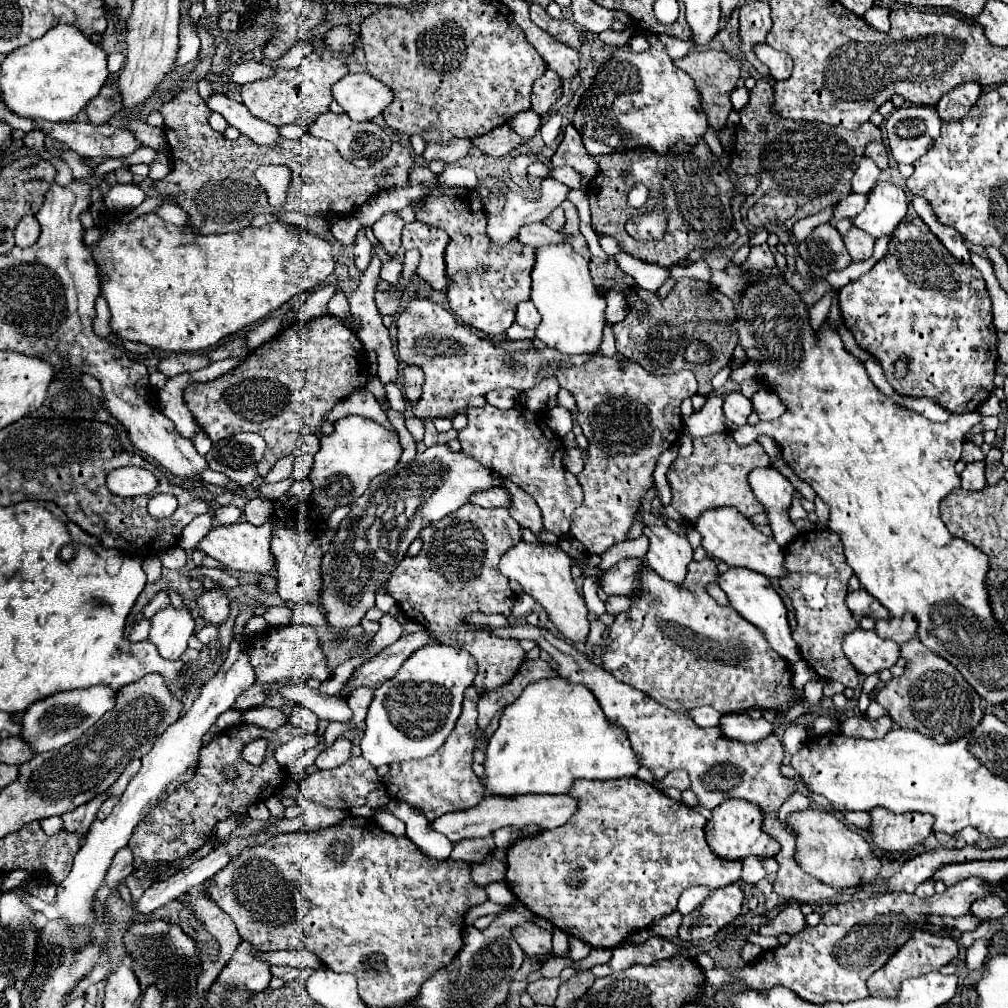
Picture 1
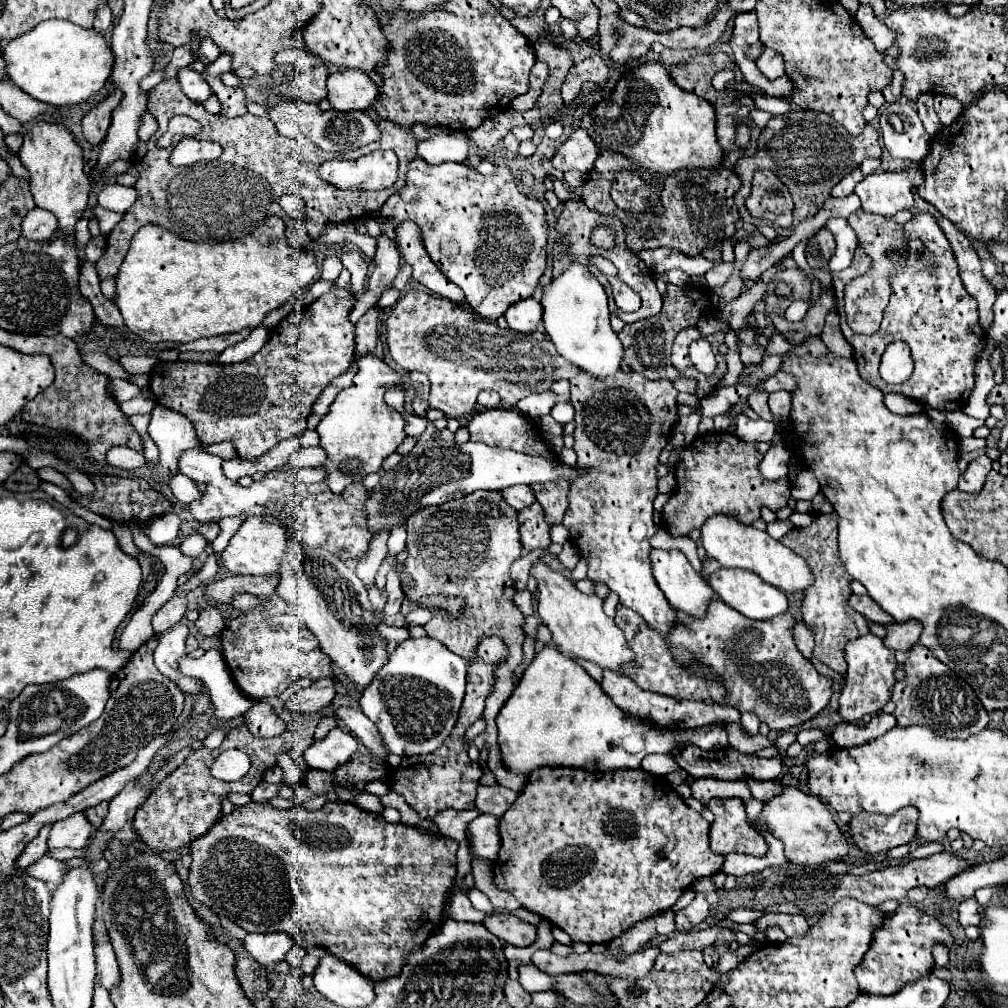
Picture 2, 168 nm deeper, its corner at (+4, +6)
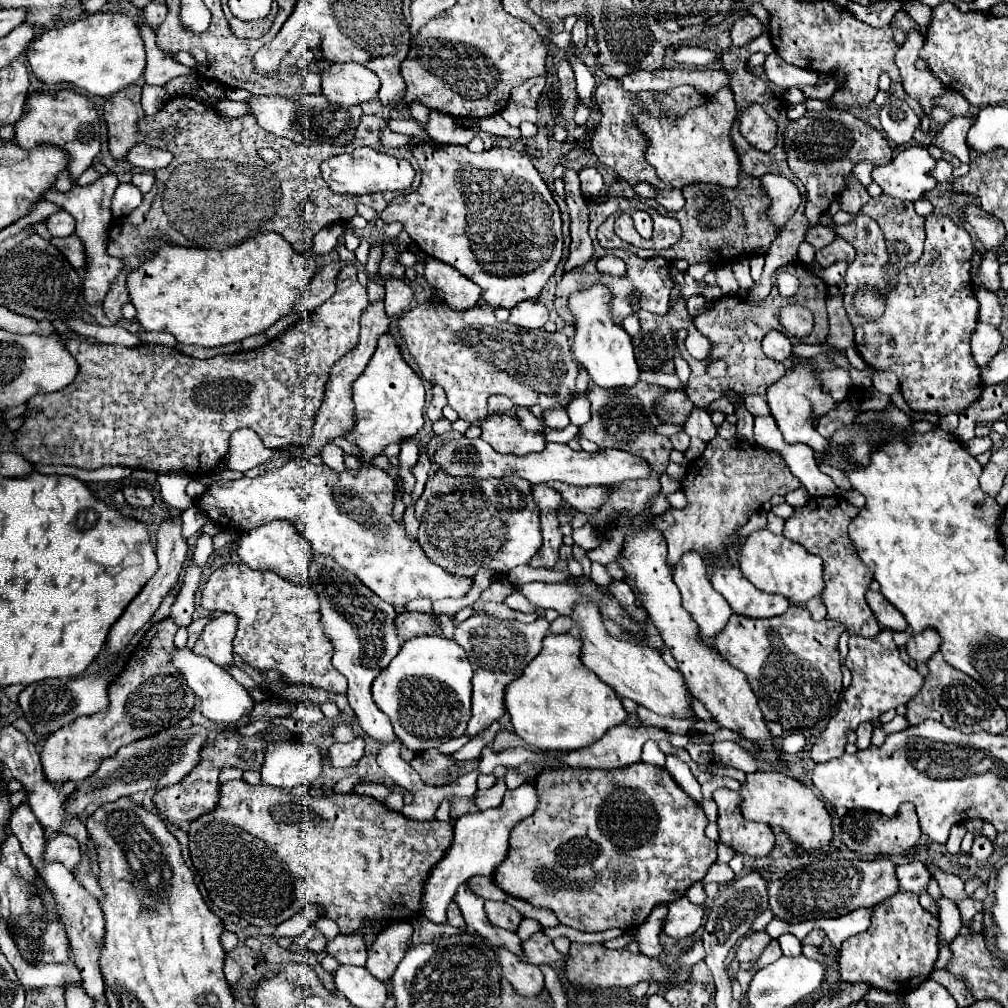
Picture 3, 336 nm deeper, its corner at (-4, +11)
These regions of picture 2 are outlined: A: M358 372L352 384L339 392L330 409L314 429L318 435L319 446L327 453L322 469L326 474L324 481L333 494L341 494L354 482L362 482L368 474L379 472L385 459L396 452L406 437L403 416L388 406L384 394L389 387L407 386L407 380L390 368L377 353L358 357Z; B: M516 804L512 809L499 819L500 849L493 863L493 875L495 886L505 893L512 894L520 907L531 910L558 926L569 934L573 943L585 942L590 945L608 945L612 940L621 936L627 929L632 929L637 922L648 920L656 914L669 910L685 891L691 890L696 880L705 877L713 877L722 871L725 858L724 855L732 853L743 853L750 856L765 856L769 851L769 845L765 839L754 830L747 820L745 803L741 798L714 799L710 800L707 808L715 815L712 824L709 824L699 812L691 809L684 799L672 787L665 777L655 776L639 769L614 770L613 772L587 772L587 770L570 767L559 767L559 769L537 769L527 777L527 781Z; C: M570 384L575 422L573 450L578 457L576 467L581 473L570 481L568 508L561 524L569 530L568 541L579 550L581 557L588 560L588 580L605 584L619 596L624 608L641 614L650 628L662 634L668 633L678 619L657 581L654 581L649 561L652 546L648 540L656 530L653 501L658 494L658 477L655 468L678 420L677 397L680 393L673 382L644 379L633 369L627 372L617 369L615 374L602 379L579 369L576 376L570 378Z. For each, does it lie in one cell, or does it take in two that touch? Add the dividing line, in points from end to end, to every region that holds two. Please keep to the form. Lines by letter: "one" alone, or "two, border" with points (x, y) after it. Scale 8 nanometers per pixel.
A: one
B: two, border (710, 824), (707, 833), (709, 847), (712, 851), (723, 855)
C: one

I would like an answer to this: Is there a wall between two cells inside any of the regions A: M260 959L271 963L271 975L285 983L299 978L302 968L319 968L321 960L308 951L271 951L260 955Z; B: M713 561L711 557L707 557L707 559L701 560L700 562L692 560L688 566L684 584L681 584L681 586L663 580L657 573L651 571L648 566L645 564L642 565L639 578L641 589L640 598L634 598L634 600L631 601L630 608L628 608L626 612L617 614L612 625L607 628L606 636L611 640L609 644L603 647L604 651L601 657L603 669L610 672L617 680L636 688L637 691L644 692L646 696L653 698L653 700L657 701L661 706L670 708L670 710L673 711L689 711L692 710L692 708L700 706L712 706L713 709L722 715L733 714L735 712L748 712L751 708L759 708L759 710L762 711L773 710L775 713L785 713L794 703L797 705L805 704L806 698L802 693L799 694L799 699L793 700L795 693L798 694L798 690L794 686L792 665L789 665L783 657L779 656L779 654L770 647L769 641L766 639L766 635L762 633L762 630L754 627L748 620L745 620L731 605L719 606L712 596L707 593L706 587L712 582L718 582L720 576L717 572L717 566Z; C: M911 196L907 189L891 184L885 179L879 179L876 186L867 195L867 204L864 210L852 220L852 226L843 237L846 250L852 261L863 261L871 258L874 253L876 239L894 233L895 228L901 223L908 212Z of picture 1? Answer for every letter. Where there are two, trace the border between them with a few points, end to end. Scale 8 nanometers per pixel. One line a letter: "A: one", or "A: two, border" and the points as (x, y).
A: two, border (272, 965), (288, 964), (300, 969)
B: one
C: two, border (852, 225), (856, 225), (876, 238)

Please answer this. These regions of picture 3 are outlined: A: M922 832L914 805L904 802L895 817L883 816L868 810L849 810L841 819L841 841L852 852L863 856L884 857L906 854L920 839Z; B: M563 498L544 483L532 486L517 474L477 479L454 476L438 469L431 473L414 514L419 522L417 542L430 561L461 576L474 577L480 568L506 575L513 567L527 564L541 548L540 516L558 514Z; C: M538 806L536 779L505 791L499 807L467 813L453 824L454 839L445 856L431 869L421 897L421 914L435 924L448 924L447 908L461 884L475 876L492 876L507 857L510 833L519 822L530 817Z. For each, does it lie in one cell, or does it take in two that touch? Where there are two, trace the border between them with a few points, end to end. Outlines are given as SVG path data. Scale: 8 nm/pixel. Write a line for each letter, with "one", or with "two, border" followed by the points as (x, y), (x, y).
A: one
B: two, border (532, 486), (532, 498), (541, 514)
C: one

